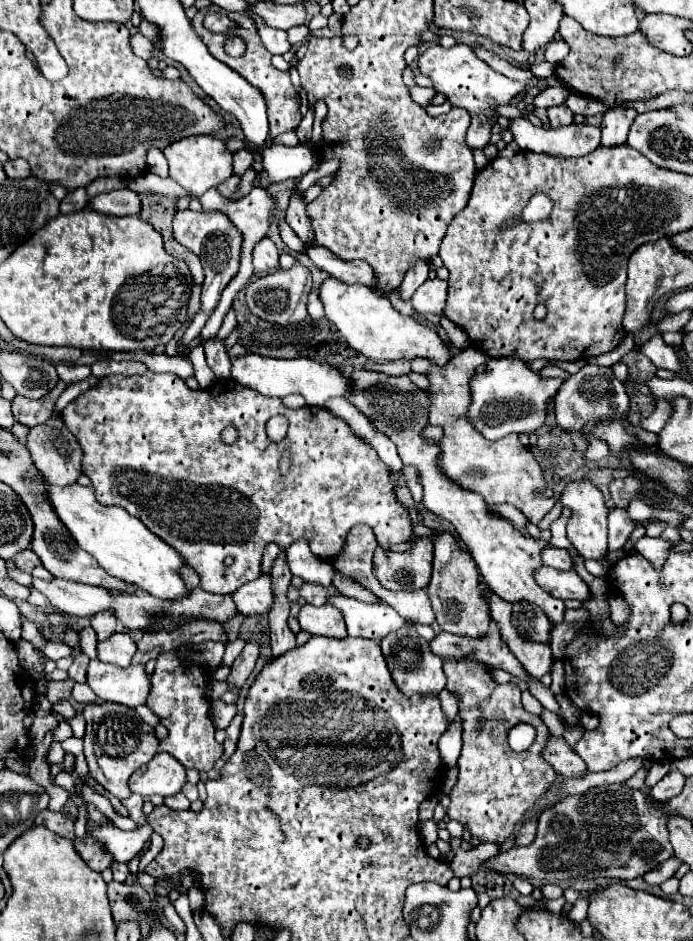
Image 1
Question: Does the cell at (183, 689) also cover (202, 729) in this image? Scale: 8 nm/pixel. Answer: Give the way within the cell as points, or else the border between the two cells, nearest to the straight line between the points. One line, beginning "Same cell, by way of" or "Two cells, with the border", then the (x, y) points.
Same cell, by way of (200, 706)

